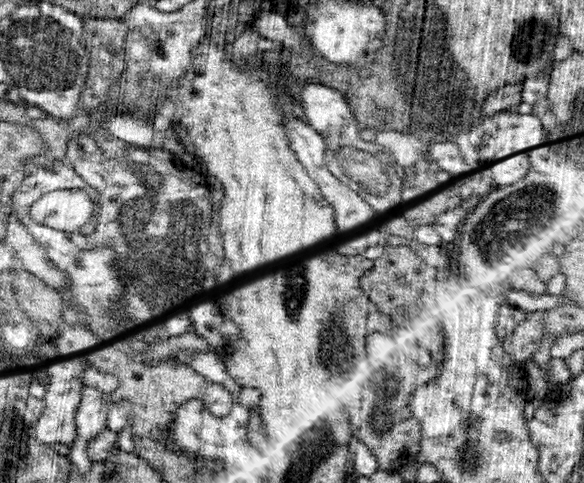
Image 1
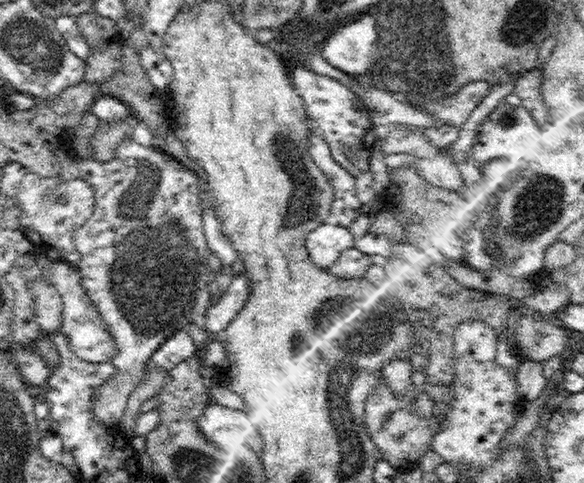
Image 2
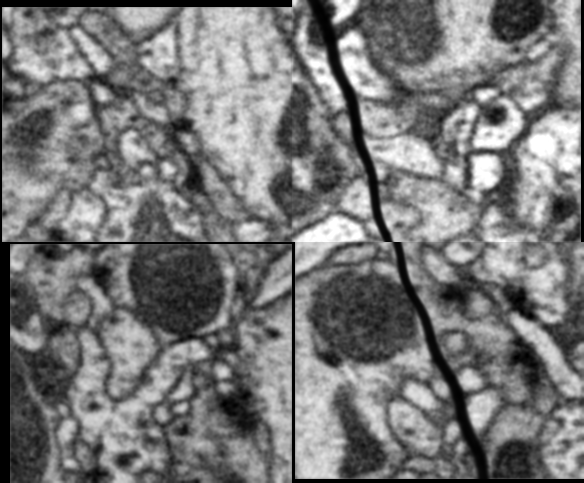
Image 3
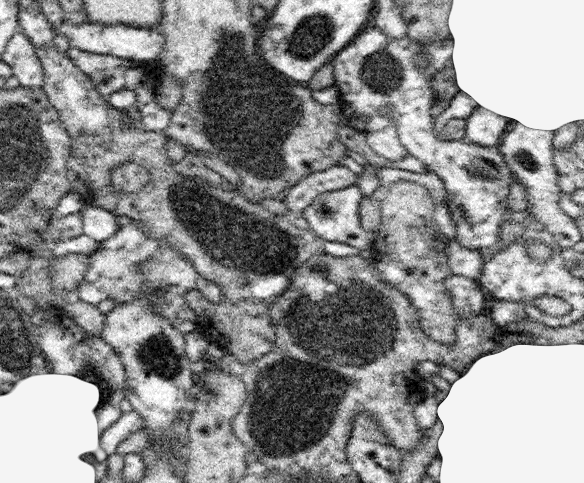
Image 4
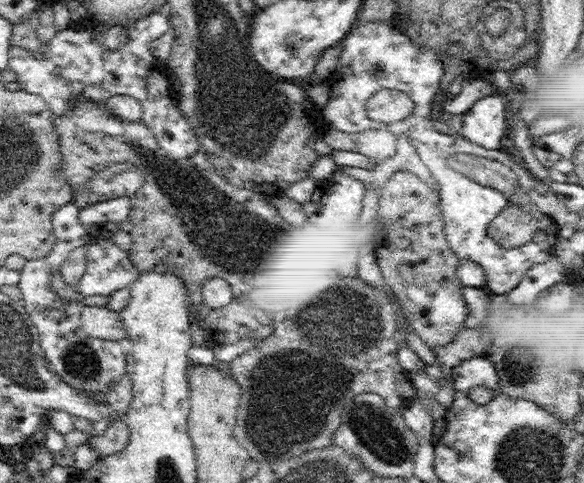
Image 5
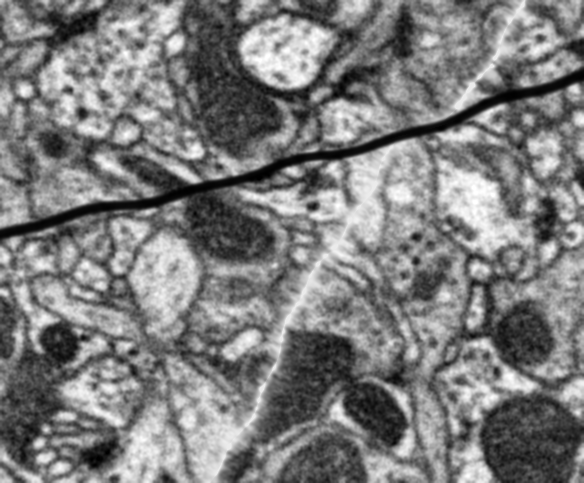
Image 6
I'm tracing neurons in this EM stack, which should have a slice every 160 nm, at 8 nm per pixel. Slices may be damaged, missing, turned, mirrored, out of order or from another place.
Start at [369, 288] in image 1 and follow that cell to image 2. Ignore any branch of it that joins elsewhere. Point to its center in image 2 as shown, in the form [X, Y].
[435, 305]

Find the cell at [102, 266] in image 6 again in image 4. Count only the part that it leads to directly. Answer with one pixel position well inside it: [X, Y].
[133, 263]

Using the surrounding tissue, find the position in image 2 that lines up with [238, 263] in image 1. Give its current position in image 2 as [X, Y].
[230, 245]

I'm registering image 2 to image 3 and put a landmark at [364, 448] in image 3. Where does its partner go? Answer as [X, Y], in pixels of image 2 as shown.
[350, 452]

